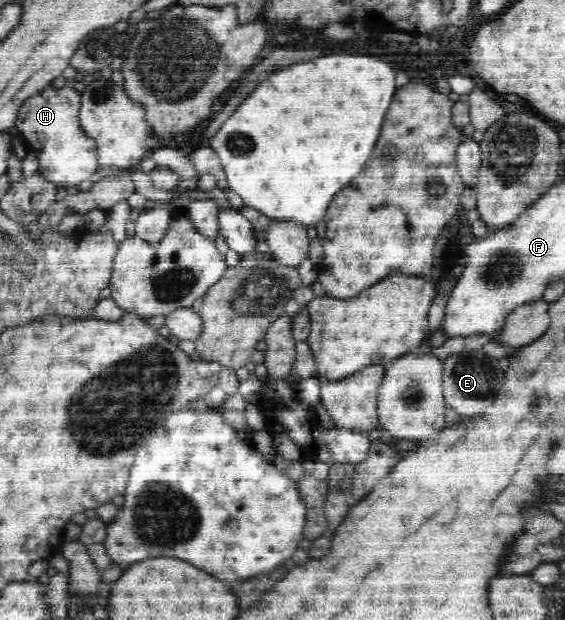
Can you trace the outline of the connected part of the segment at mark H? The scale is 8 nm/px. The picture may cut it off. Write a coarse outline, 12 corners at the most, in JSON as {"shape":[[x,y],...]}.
{"shape":[[49,86],[18,113],[37,173],[60,186],[97,177],[81,94]]}

